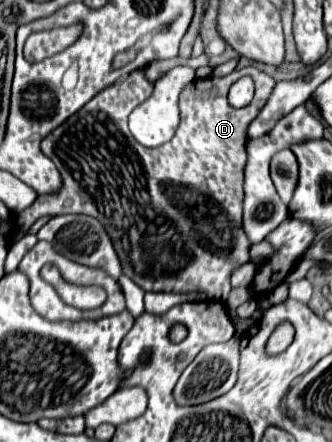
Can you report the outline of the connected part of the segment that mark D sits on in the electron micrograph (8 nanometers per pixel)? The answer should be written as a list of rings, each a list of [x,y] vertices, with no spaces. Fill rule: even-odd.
[[[246,66],[246,68],[240,68],[240,70],[234,70],[232,74],[228,76],[222,76],[222,78],[206,78],[206,80],[194,80],[190,82],[188,86],[184,86],[184,90],[180,92],[180,126],[176,130],[176,136],[168,142],[168,144],[162,144],[158,148],[144,148],[142,144],[136,142],[136,138],[132,138],[130,130],[128,130],[128,114],[148,99],[148,96],[152,94],[154,90],[154,84],[146,78],[146,72],[144,70],[136,70],[132,74],[128,74],[122,82],[116,82],[108,88],[104,88],[102,92],[98,92],[80,112],[76,112],[72,118],[68,118],[64,124],[60,124],[56,130],[52,130],[44,140],[42,140],[42,152],[56,164],[56,168],[60,170],[62,178],[64,178],[64,186],[58,194],[54,196],[38,196],[36,202],[32,206],[26,208],[26,212],[22,210],[20,214],[16,214],[16,228],[18,230],[28,230],[36,220],[44,218],[44,216],[62,216],[62,214],[86,214],[86,216],[92,216],[96,218],[98,222],[102,222],[102,226],[106,228],[108,236],[112,238],[112,244],[114,244],[114,250],[122,262],[122,270],[124,274],[136,282],[142,290],[146,292],[172,292],[172,294],[192,294],[192,292],[204,292],[208,300],[214,300],[214,302],[226,302],[228,300],[228,294],[230,294],[230,272],[248,262],[248,238],[242,230],[242,172],[244,172],[244,164],[246,164],[246,150],[244,150],[244,144],[246,144],[246,128],[248,124],[258,116],[258,112],[262,110],[266,98],[270,96],[272,88],[274,88],[274,80],[264,74],[262,70],[254,68],[254,66]],[[242,76],[250,76],[256,84],[256,94],[254,94],[254,100],[246,106],[246,108],[232,108],[228,104],[228,90],[230,86],[242,78]]]

